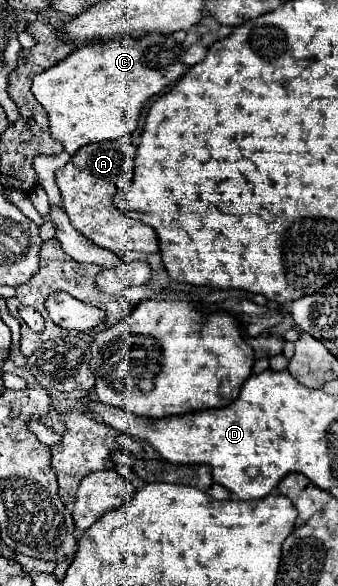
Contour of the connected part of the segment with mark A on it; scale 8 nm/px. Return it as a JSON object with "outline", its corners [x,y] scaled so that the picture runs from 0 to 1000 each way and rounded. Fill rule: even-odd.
{"outline":[[[331,239],[296,246],[260,246],[207,276],[166,294],[166,314],[183,328],[183,352],[207,379],[278,416],[314,423],[337,433],[396,427],[396,430],[467,430],[467,403],[450,386],[420,375],[373,369],[337,348],[337,331],[349,321],[385,314],[396,297],[396,263],[402,249],[379,239]]]}

